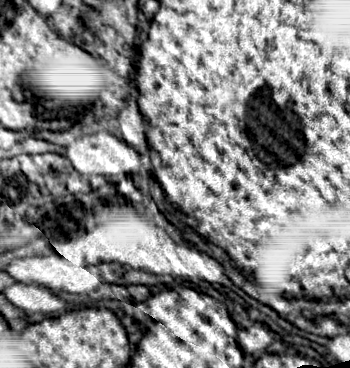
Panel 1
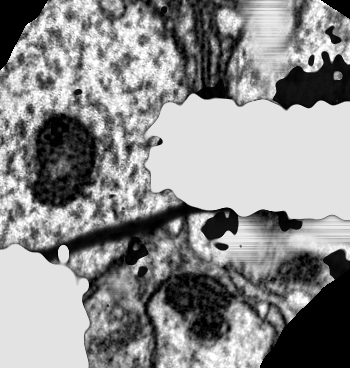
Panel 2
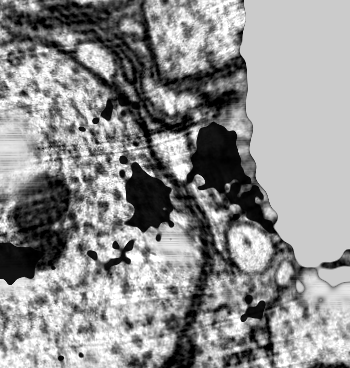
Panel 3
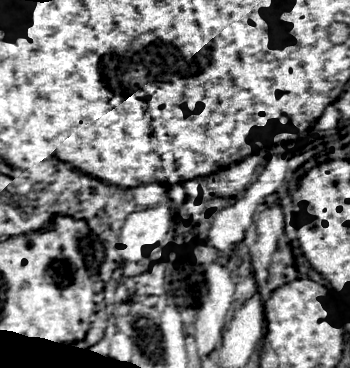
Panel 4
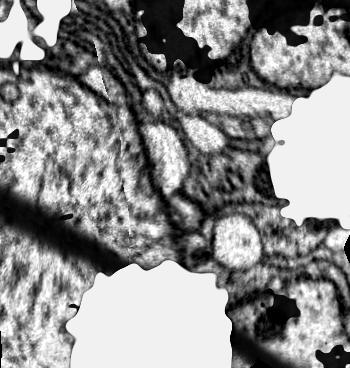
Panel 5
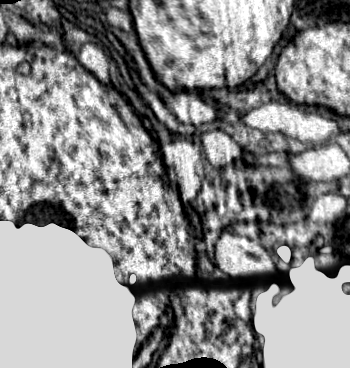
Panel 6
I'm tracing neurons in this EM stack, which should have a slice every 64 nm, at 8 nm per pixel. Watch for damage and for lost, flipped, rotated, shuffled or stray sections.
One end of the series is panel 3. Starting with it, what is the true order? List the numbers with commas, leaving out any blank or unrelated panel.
3, 6, 5, 4, 2, 1

